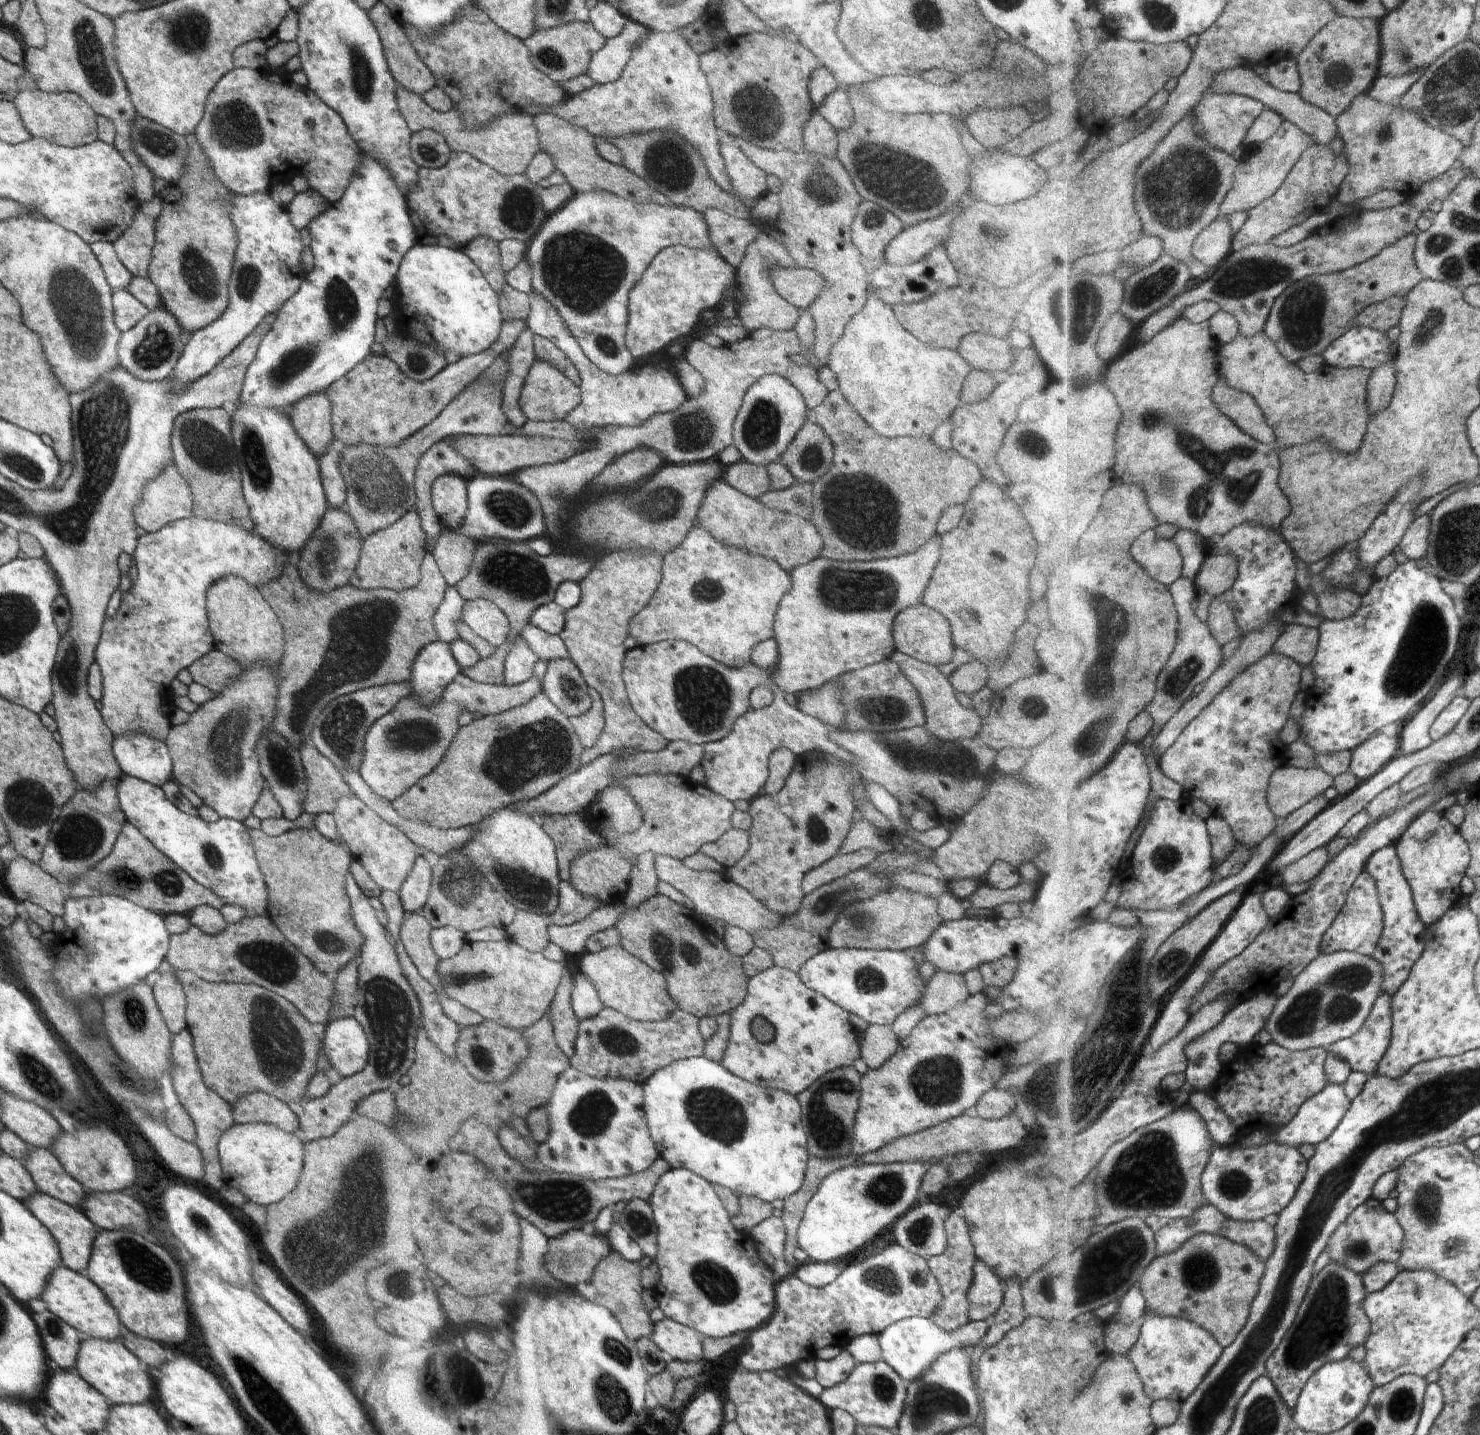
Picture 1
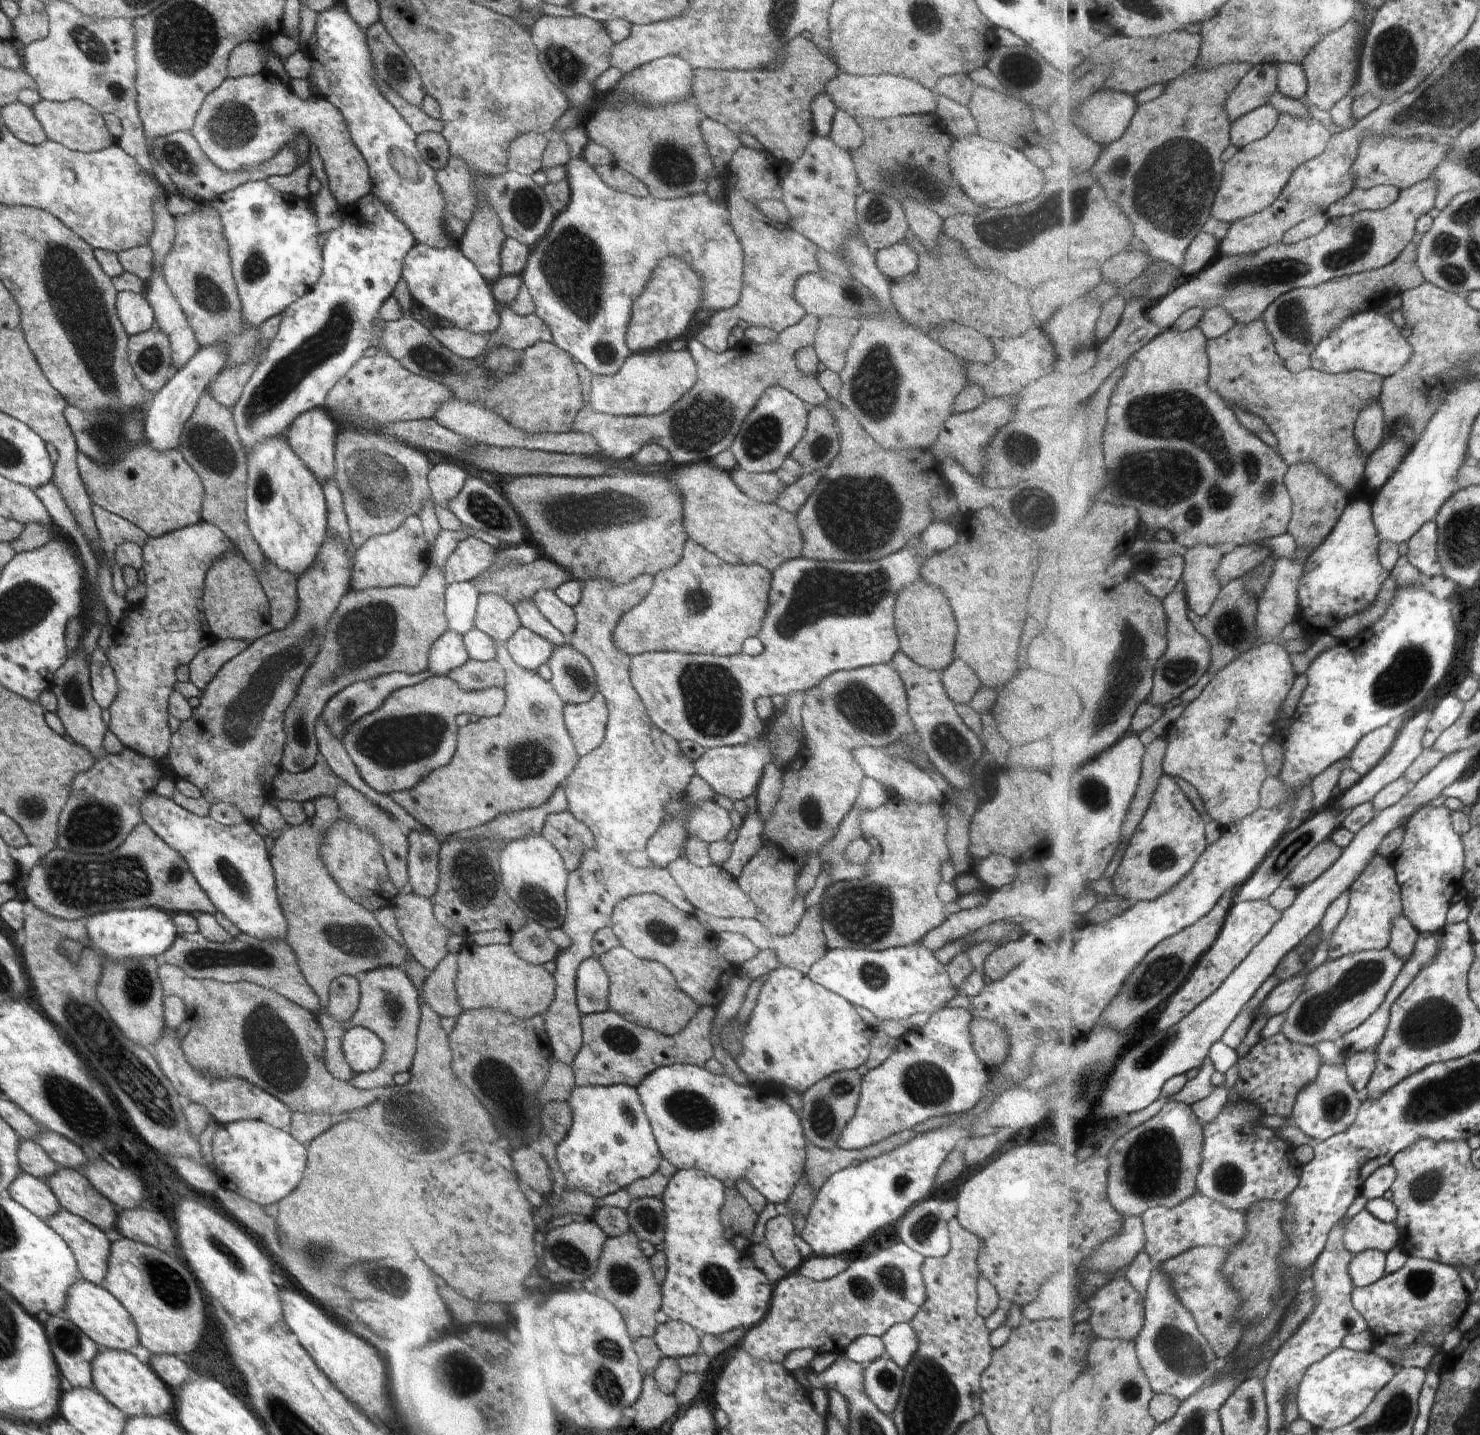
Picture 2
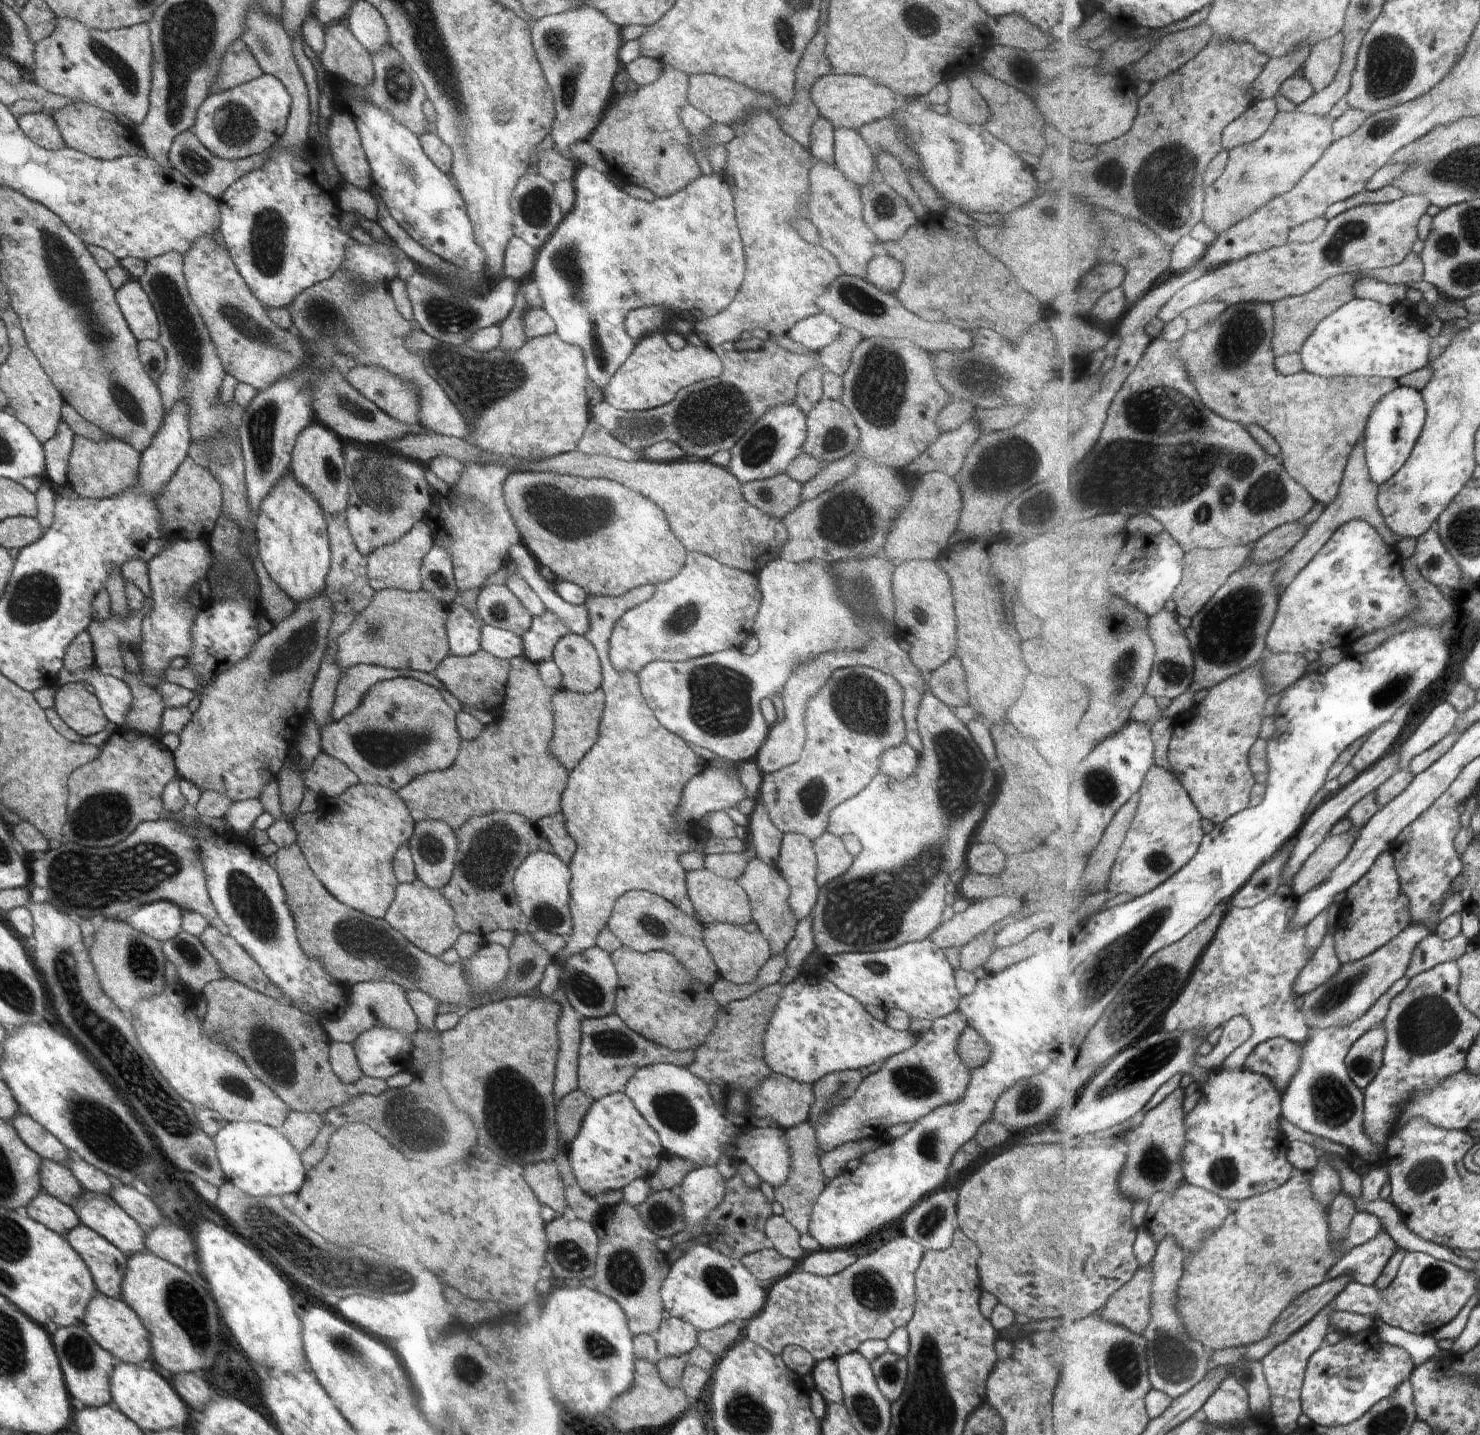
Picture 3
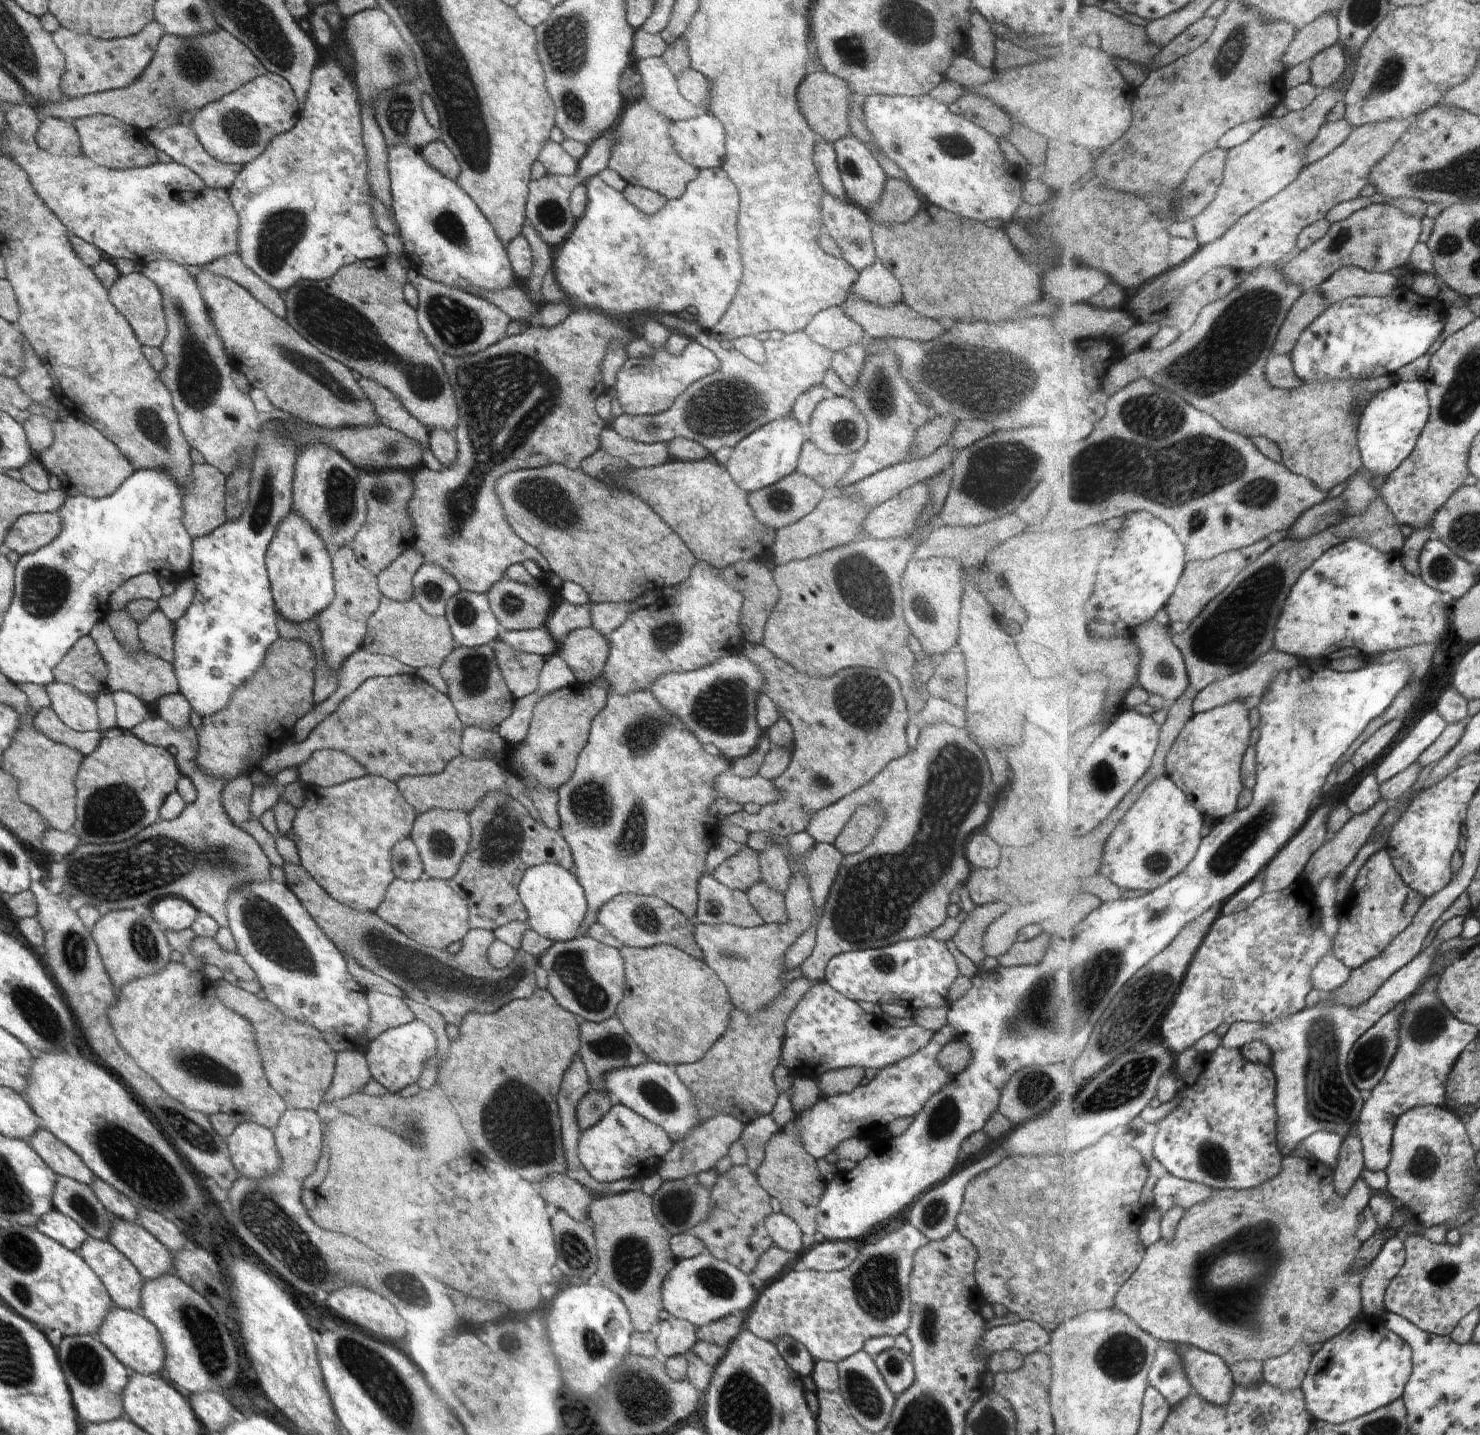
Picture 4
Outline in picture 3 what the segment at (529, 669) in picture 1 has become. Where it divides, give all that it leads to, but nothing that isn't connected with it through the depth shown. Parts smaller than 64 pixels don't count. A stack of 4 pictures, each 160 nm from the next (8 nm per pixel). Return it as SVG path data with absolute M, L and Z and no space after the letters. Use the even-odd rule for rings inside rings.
M552 611L533 617L531 627L521 637L524 645L524 657L531 663L549 661L553 658L556 643L570 633L569 626Z

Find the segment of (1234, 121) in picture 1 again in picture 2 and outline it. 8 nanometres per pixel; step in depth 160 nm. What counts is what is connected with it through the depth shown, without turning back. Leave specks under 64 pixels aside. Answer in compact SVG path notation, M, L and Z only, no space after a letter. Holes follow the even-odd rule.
M1279 63L1256 65L1228 99L1227 113L1232 122L1255 108L1268 105L1279 92L1279 76Z

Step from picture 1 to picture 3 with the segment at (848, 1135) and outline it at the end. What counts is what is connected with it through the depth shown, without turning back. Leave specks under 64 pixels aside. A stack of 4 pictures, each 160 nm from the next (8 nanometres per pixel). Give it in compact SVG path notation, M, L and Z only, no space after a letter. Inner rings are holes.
M863 1070L840 1071L827 1074L813 1083L814 1104L809 1112L808 1122L815 1130L817 1118L839 1104L846 1103L856 1092L865 1077Z

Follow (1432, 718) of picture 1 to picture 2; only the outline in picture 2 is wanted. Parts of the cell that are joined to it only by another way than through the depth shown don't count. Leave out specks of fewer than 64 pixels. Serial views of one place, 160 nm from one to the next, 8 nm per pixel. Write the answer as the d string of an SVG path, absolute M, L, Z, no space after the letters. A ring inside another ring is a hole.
M1433 709L1432 712L1420 710L1420 712L1415 713L1416 716L1413 714L1408 717L1404 724L1402 724L1394 748L1392 748L1392 750L1384 757L1384 760L1382 760L1372 772L1369 772L1363 777L1354 788L1351 788L1348 792L1343 794L1343 797L1335 806L1342 821L1344 821L1357 806L1373 801L1384 787L1387 787L1389 784L1406 776L1408 769L1417 761L1417 758L1424 752L1424 750L1426 750L1423 746L1423 740L1426 736L1426 731L1428 730L1428 725L1434 711L1435 709Z

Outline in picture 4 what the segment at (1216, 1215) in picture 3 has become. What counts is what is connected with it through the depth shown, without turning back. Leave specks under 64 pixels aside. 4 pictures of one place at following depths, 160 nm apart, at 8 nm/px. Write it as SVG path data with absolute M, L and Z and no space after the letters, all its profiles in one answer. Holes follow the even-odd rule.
M1164 1172L1161 1175L1161 1179L1158 1181L1158 1184L1155 1188L1155 1200L1154 1205L1158 1206L1161 1210L1163 1216L1171 1211L1174 1207L1184 1207L1186 1210L1195 1207L1201 1202L1207 1201L1209 1198L1212 1198L1215 1188L1208 1186L1204 1183L1199 1183L1196 1181L1189 1181L1179 1176L1173 1175L1170 1172Z

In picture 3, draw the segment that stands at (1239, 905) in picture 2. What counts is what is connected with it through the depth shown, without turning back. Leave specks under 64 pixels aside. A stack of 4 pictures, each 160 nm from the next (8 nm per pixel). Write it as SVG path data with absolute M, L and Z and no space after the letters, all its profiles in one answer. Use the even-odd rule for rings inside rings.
M1274 895L1257 904L1254 908L1234 907L1226 915L1216 938L1203 954L1191 981L1182 996L1172 1005L1172 1010L1164 1020L1168 1031L1190 1031L1202 1039L1208 1038L1216 1028L1224 1027L1238 1015L1247 1016L1252 1023L1254 1034L1246 1044L1224 1062L1225 1068L1237 1069L1246 1067L1250 1054L1263 1042L1276 1037L1286 1037L1297 1043L1305 1043L1311 1035L1311 1028L1306 1024L1306 1016L1298 1006L1298 994L1295 984L1303 970L1311 962L1311 950L1307 945L1308 932L1304 925L1295 927L1293 923L1300 908L1300 896L1280 897Z

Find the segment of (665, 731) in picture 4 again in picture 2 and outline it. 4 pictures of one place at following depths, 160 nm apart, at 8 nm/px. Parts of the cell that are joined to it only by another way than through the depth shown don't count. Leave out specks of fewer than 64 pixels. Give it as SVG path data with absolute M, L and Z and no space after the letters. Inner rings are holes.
M640 575L623 585L606 579L584 581L580 583L580 602L573 607L577 621L569 643L592 663L597 687L606 699L609 715L604 740L592 752L578 759L563 788L568 801L567 810L578 822L585 824L595 838L595 847L585 850L581 856L584 866L567 876L567 911L561 929L571 939L572 945L560 951L554 959L555 997L543 1014L552 1052L558 1061L570 1068L583 1043L582 1014L575 993L576 971L588 957L603 955L620 946L610 928L616 904L627 896L655 894L686 914L692 915L696 909L684 896L666 864L638 868L623 855L628 850L645 850L650 837L666 818L667 804L684 796L695 774L693 762L680 750L679 742L650 720L631 683L630 656L616 648L613 642L613 630L619 618L643 600L654 579L652 575Z

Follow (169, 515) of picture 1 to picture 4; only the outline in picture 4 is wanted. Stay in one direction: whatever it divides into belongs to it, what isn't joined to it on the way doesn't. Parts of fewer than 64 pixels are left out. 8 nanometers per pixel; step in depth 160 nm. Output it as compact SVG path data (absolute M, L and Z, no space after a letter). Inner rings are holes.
M69 413L65 420L52 423L54 440L36 457L49 474L55 473L64 481L64 491L68 497L75 494L93 499L107 497L118 490L120 485L133 473L128 459L112 444L94 424ZM193 464L192 480L188 487L182 487L183 523L193 538L204 536L227 521L225 513L225 484L227 477L211 464Z

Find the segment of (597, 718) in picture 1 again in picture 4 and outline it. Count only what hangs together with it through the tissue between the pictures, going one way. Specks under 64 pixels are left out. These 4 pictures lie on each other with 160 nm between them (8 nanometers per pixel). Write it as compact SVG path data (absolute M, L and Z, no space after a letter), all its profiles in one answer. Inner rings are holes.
M575 682L554 692L542 695L533 708L527 737L517 744L513 758L521 764L521 774L541 787L558 790L571 778L577 758L589 739L592 719L606 706L604 686Z

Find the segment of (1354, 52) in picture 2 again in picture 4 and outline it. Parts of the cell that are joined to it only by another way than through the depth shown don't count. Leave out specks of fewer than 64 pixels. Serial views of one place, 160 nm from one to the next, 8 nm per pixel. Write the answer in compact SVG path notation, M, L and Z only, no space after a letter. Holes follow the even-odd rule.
M1338 42L1312 60L1313 77L1311 82L1317 87L1321 89L1332 87L1344 76L1346 66L1348 66L1347 53L1344 48L1345 46Z

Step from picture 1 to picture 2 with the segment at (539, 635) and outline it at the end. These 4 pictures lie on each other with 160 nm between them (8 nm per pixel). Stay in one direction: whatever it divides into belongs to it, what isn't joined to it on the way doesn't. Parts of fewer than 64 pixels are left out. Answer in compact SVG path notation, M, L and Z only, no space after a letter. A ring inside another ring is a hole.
M532 599L518 601L515 604L515 609L524 627L547 638L555 647L569 642L569 637L565 637L557 628L552 626L552 623L541 613Z

